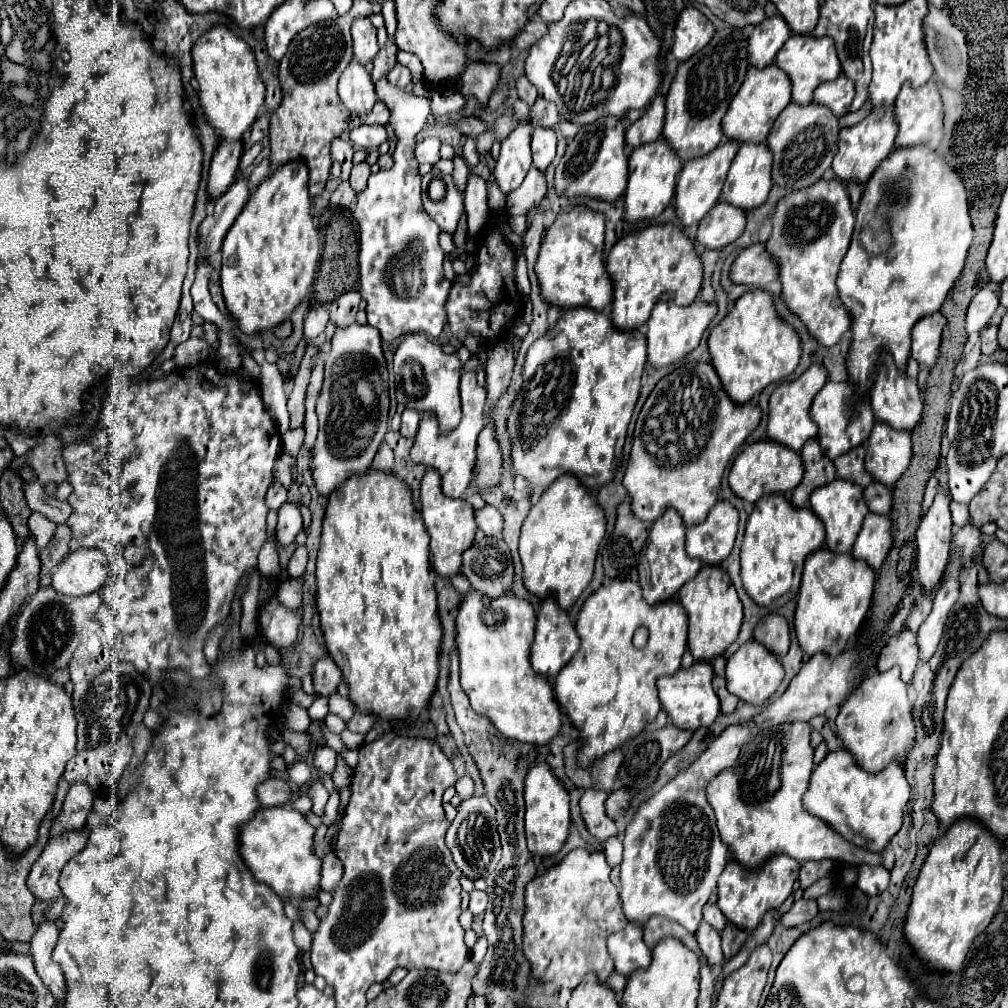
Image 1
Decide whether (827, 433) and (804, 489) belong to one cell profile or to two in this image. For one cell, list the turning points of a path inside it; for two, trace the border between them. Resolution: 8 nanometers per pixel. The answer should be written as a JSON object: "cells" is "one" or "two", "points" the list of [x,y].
{"cells":"two","points":[[817,438],[820,447],[822,448],[822,451],[826,454],[826,457],[829,457],[831,460],[833,460]]}

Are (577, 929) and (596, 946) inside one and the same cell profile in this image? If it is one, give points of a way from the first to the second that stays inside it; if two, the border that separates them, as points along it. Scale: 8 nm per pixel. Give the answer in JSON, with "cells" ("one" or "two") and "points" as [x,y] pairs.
{"cells":"one","points":[[581,943]]}

